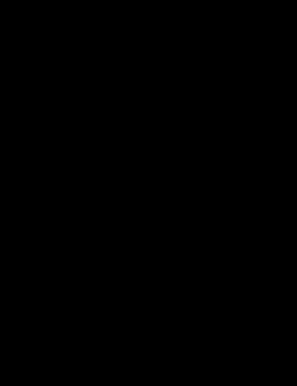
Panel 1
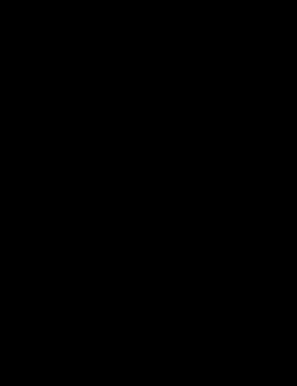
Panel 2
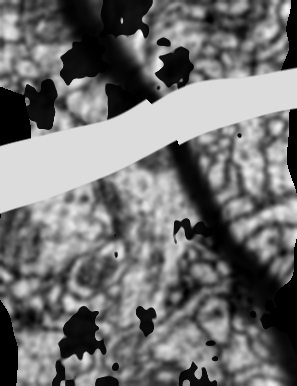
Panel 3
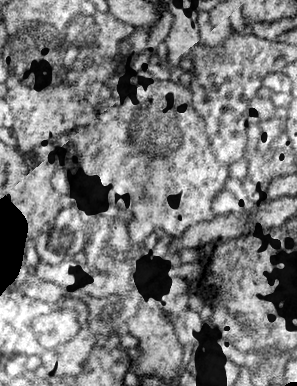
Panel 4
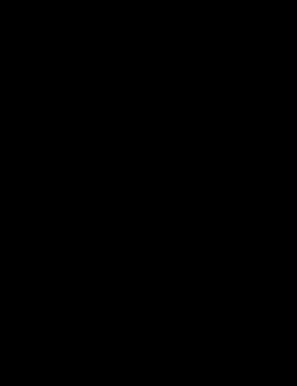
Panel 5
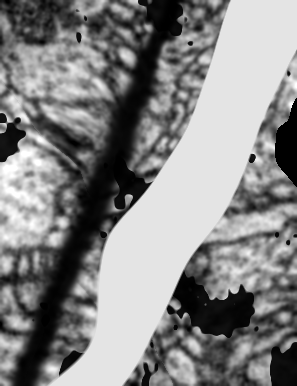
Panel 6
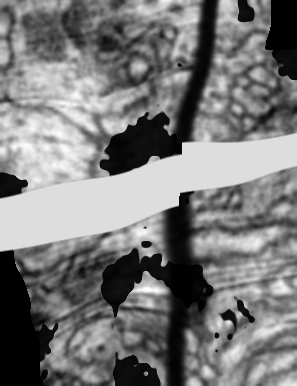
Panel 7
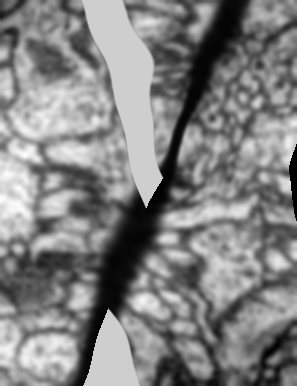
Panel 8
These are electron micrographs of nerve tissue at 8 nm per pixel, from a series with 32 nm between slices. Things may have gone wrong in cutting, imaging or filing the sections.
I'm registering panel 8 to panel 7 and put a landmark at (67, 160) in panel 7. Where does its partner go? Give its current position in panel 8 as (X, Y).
(19, 198)

